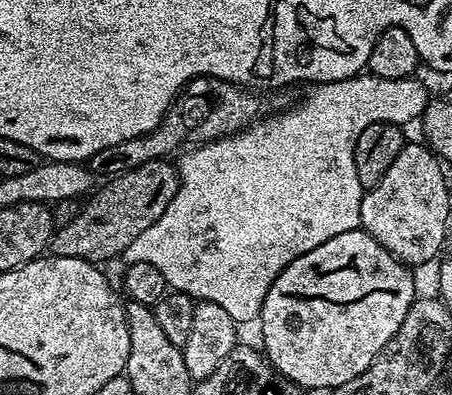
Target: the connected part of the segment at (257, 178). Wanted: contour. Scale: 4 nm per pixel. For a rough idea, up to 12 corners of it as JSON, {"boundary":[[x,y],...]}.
{"boundary":[[417,76],[323,81],[176,161],[125,260],[255,320],[361,226],[356,138]]}

